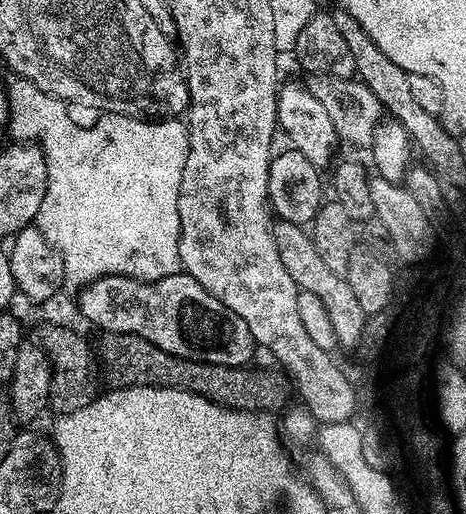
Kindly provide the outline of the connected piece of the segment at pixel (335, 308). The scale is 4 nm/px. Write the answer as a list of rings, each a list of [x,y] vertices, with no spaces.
[[[278,220],[271,225],[270,231],[276,240],[276,252],[280,252],[280,264],[284,264],[284,272],[292,276],[299,291],[312,292],[312,296],[316,296],[316,300],[324,304],[324,312],[328,314],[328,320],[332,324],[335,343],[359,343],[362,339],[362,331],[366,328],[368,316],[364,308],[360,308],[360,303],[356,301],[356,295],[352,293],[352,288],[346,283],[345,277],[332,272],[324,264],[320,252],[316,252],[313,237],[303,227]]]

